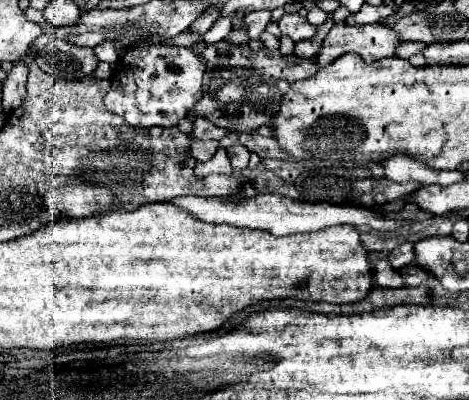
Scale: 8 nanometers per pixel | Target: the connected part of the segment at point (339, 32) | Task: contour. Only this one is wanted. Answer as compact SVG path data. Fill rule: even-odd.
M338 23L326 35L320 53L316 55L316 63L326 67L344 53L358 53L366 63L372 63L380 57L392 57L398 43L396 33L384 25Z

